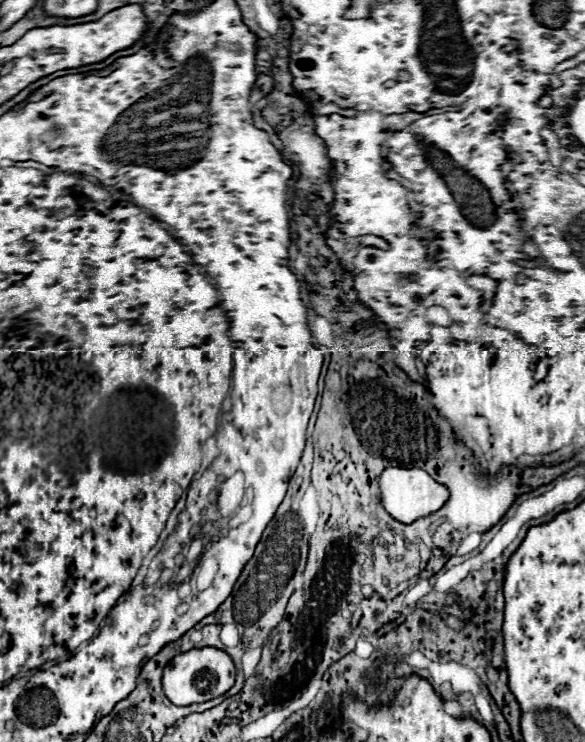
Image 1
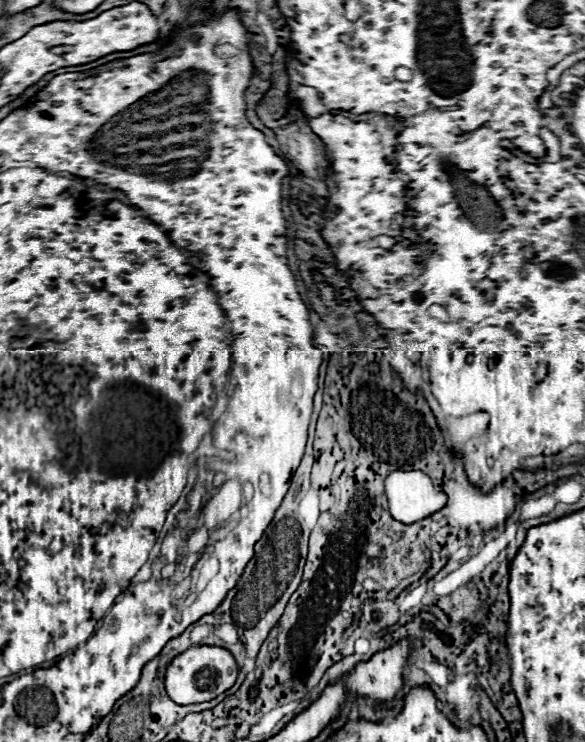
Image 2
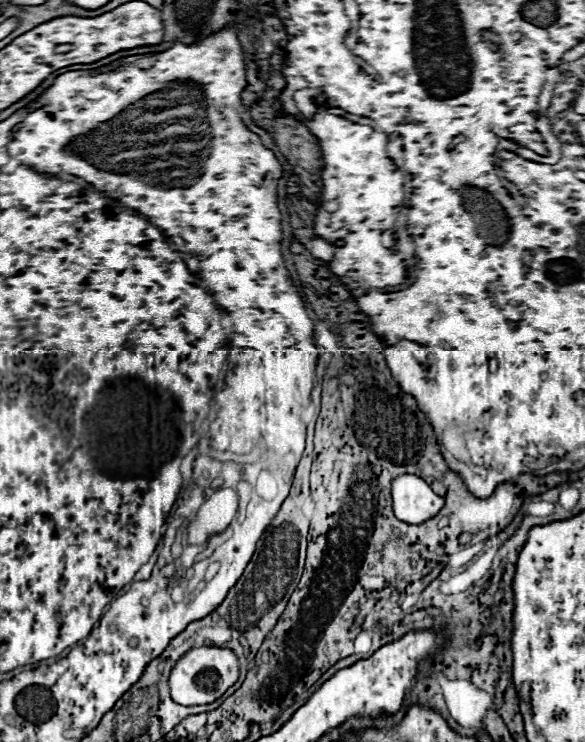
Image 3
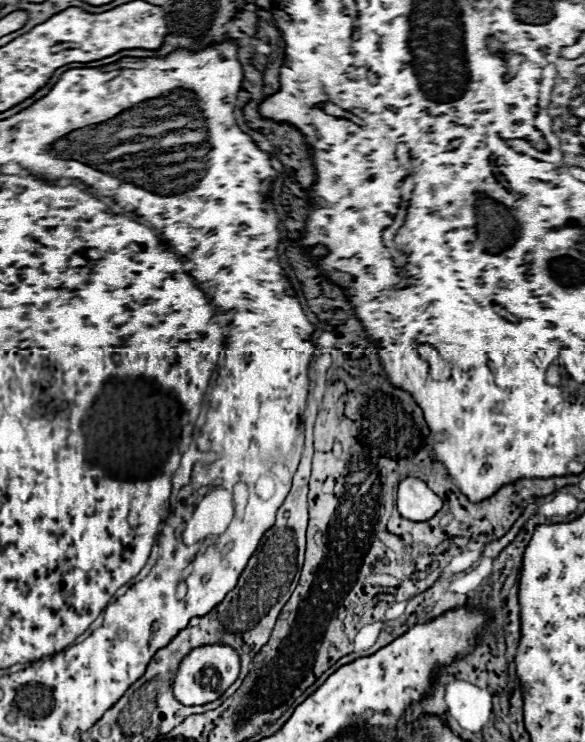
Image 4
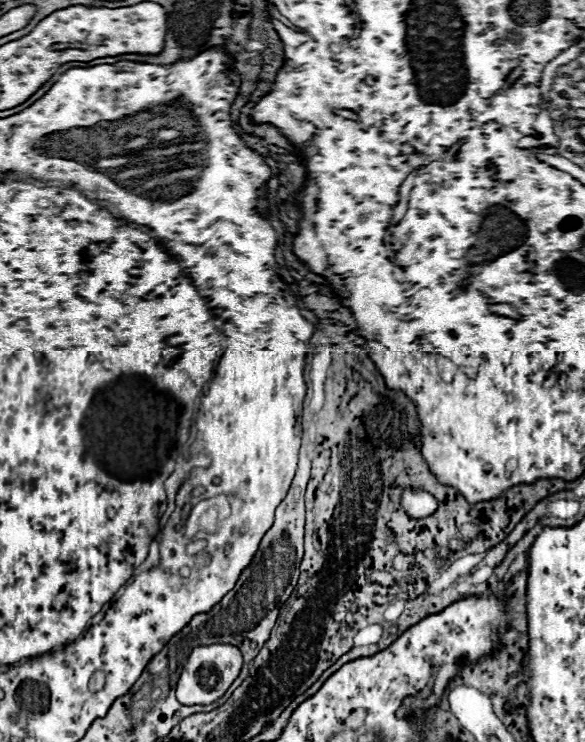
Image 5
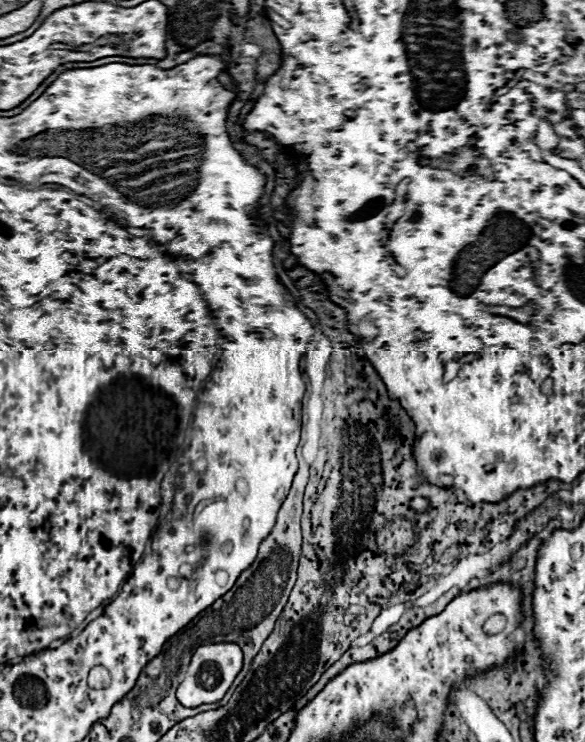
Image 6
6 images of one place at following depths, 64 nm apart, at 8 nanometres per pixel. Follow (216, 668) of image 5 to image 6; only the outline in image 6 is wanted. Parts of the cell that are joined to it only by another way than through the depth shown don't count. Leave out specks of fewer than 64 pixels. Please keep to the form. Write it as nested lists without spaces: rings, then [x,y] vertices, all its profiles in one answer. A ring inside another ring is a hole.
[[[222,642],[222,644],[200,646],[200,648],[196,648],[196,652],[194,652],[190,664],[188,664],[186,676],[184,676],[184,680],[180,682],[180,686],[176,690],[176,698],[186,708],[196,708],[200,704],[218,702],[218,700],[224,698],[224,694],[232,686],[240,668],[242,668],[242,650],[240,650],[238,644]]]

